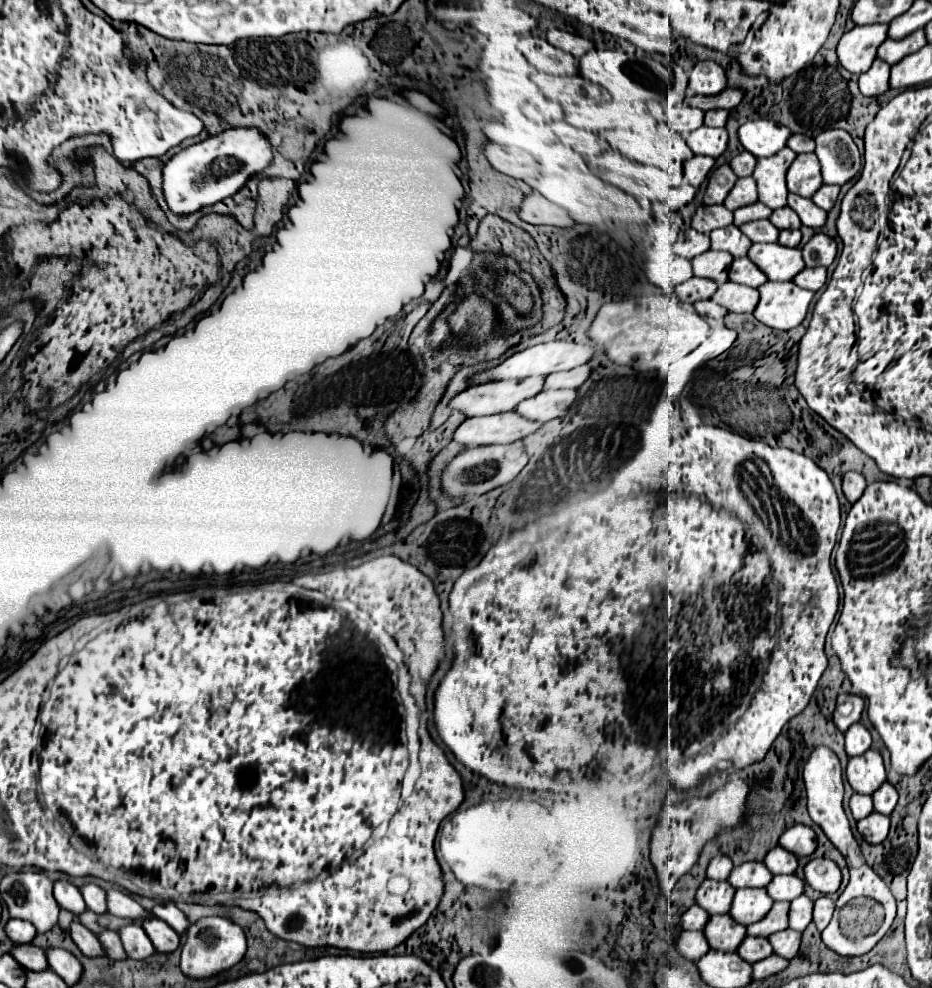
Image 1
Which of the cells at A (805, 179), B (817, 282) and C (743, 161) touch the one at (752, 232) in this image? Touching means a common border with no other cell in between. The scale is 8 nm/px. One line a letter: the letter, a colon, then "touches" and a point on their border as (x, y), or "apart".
A: apart
B: apart
C: apart

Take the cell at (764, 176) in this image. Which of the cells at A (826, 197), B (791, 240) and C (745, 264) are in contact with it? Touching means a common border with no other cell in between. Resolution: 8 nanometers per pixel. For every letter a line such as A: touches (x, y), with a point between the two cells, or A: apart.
A: apart
B: apart
C: apart

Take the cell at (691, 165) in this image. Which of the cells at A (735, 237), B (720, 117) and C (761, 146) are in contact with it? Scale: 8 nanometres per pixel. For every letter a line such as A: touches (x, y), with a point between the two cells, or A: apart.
A: apart
B: apart
C: apart

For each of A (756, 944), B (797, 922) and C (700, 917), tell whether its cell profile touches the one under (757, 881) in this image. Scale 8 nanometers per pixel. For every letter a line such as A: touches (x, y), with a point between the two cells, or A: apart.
A: apart
B: apart
C: apart

